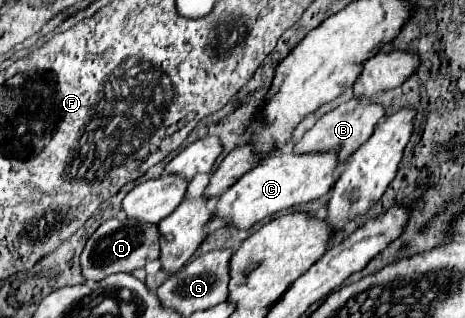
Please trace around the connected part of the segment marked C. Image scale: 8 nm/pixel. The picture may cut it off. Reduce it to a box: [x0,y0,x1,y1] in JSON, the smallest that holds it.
[213,151,337,231]

